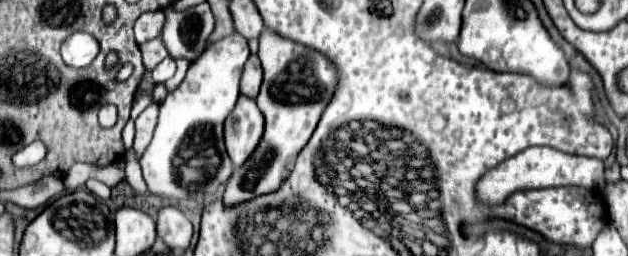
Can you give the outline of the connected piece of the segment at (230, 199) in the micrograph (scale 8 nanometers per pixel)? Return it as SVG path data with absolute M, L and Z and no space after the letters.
M265 28L259 38L259 60L265 78L257 96L257 106L265 116L265 134L253 156L229 178L223 196L225 206L237 206L281 186L287 164L293 162L309 142L329 98L333 98L333 90L337 88L337 66L333 66L325 54L317 54L317 50L309 50L299 42L289 42L289 38L281 38L269 28Z

